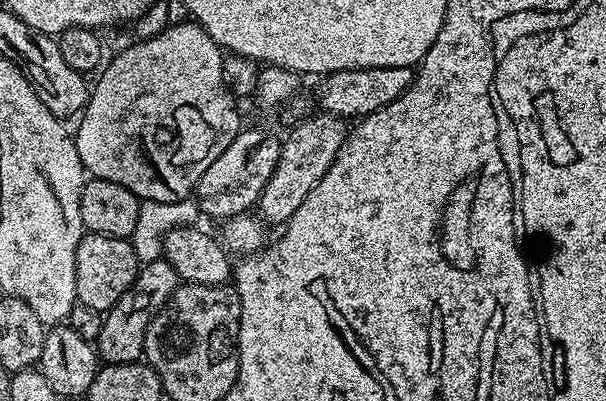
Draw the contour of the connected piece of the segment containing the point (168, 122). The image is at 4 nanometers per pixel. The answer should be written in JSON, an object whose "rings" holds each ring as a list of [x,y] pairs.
{"rings":[[[194,20],[168,25],[157,36],[135,40],[132,43],[132,46],[125,47],[111,63],[108,61],[102,67],[101,73],[98,75],[100,78],[90,87],[87,108],[81,118],[84,128],[87,129],[85,170],[91,178],[109,180],[113,184],[121,184],[121,188],[129,188],[129,192],[136,194],[140,200],[181,201],[194,195],[196,184],[201,180],[201,176],[205,176],[205,168],[209,168],[209,164],[213,164],[213,160],[217,160],[217,156],[221,156],[221,152],[225,152],[225,148],[229,148],[229,144],[233,144],[233,140],[239,135],[241,129],[239,110],[235,107],[237,98],[231,87],[227,85],[227,75],[223,72],[225,54],[220,46],[211,39],[209,32],[205,32],[205,28],[201,28]]]}

